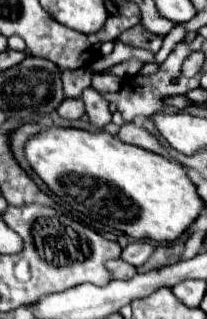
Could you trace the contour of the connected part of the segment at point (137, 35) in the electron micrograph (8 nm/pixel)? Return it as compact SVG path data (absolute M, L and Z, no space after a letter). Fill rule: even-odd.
M137 24L137 26L133 26L131 30L125 30L125 32L119 36L119 40L121 40L123 44L133 46L133 48L149 50L149 52L155 54L155 52L159 52L163 38L155 38L155 34L147 34L147 32L143 30L143 26Z

